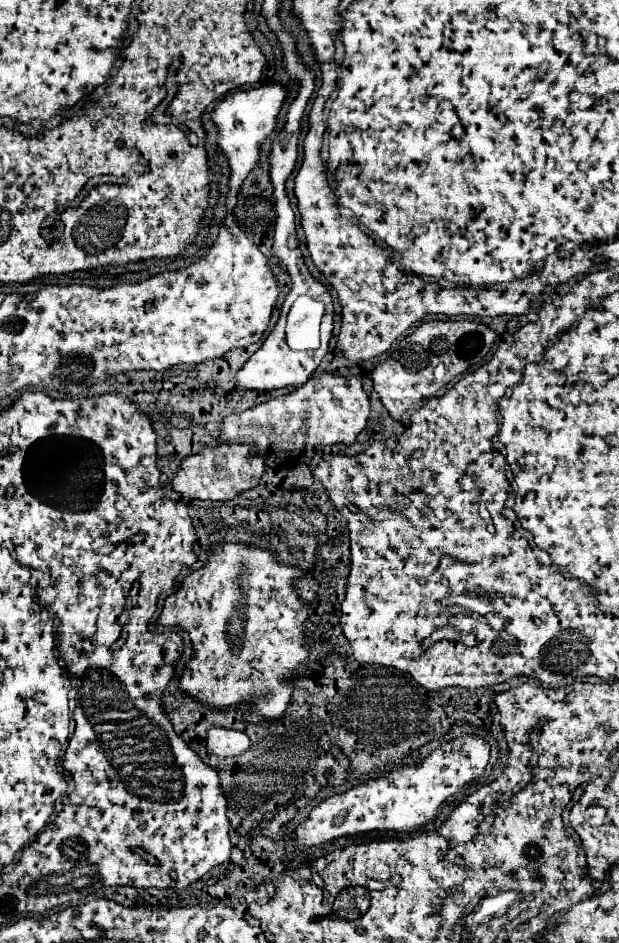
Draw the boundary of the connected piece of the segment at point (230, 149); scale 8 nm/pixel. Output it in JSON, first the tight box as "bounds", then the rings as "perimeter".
{"bounds":[213,83,287,191],"perimeter":[[[267,83],[249,91],[237,91],[233,97],[225,97],[213,111],[213,121],[219,127],[219,147],[229,159],[231,167],[231,191],[241,189],[245,177],[259,163],[259,151],[263,141],[275,131],[277,115],[287,97],[287,89],[281,83]]]}

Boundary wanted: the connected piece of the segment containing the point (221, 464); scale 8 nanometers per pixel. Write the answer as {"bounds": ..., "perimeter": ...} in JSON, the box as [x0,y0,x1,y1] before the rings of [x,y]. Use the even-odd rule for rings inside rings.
{"bounds":[173,443,265,501],"perimeter":[[[221,443],[215,449],[205,447],[201,453],[193,453],[181,461],[177,475],[173,477],[173,489],[183,497],[191,497],[191,499],[229,501],[235,495],[257,485],[261,479],[261,473],[265,471],[263,457],[251,457],[251,459],[247,457],[251,457],[247,445]]]}

